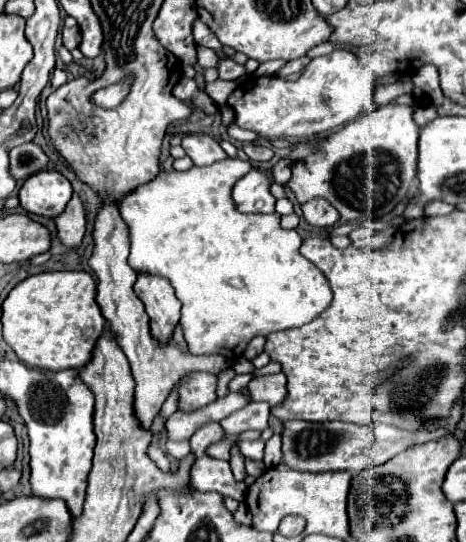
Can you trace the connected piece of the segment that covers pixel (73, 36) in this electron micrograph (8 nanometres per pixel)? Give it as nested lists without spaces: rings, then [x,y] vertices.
[[[63,27],[63,31],[61,31],[61,35],[63,35],[63,45],[71,51],[71,49],[75,49],[77,45],[79,45],[79,41],[81,41],[81,33],[79,33],[79,27]]]

